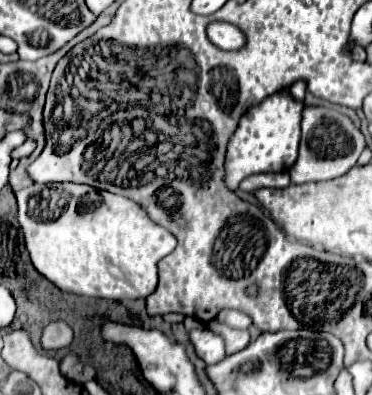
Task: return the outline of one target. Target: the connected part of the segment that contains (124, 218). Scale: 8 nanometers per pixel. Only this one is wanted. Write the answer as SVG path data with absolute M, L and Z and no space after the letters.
M31 184L17 194L19 224L33 266L59 290L107 300L137 300L155 292L157 264L177 246L173 234L151 222L129 198L85 184Z

